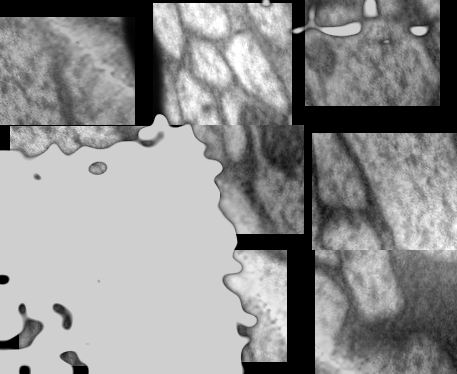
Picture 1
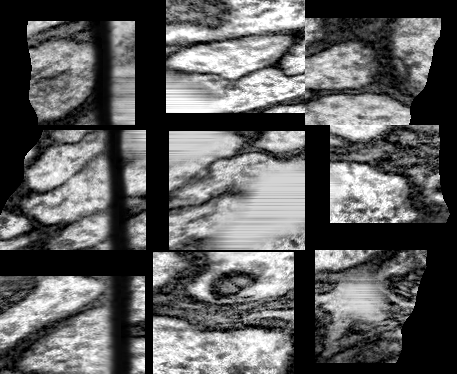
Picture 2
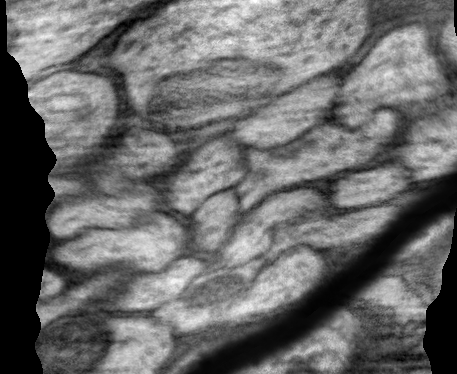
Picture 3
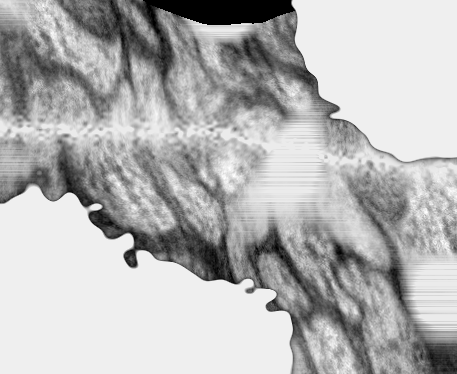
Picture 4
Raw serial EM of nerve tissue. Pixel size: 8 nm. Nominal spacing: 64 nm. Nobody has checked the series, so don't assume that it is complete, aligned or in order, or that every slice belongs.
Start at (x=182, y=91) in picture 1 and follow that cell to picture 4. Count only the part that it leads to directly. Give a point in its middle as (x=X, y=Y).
(x=235, y=182)

